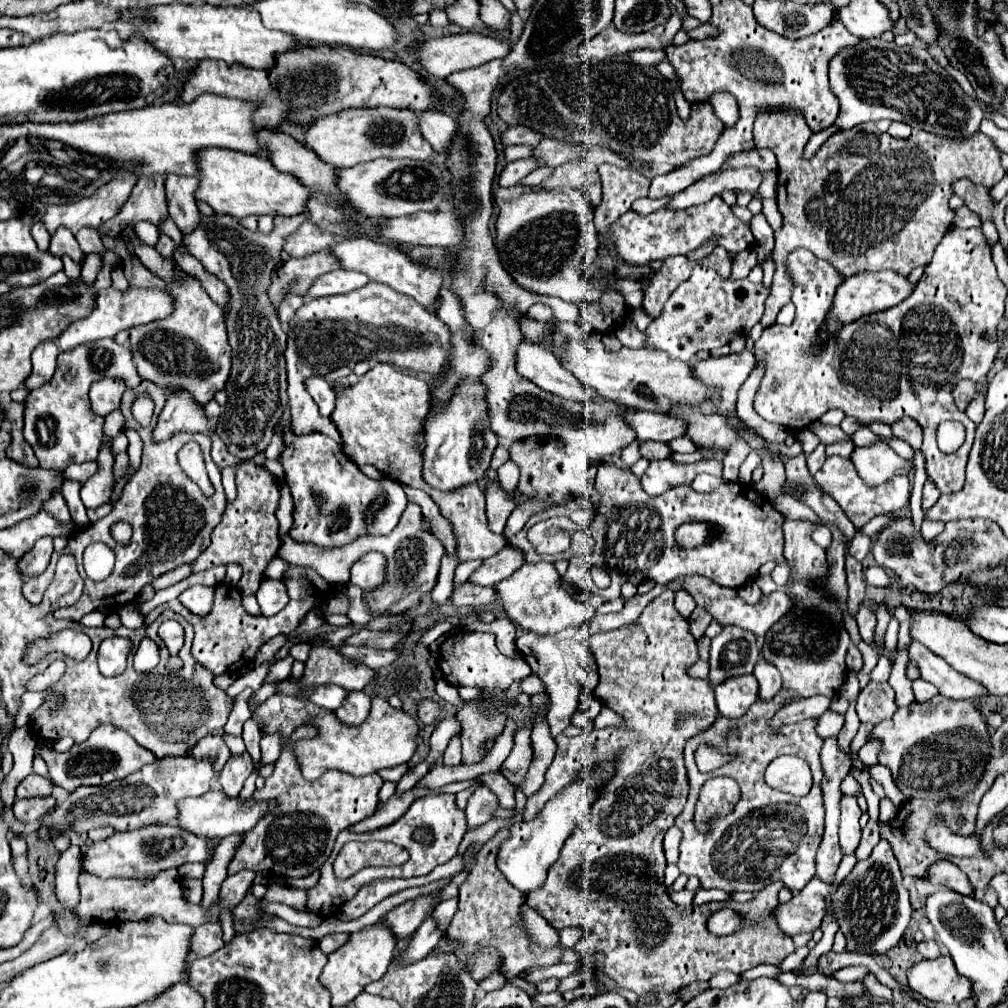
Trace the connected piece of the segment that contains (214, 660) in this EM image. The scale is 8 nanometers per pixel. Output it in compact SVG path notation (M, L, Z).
M290 565L290 569L284 575L286 587L288 587L288 595L290 595L290 603L272 617L254 617L250 613L246 613L246 609L242 607L242 599L240 599L240 591L236 587L230 585L218 585L216 587L216 599L214 599L214 609L208 617L196 617L190 611L186 611L186 607L182 607L182 603L178 599L172 599L166 603L166 607L174 609L176 613L180 613L192 627L194 627L194 641L192 641L192 657L202 663L208 671L212 671L214 675L222 675L222 673L236 673L242 663L252 661L258 647L264 645L268 639L276 637L276 635L286 635L290 637L298 625L302 623L302 619L306 617L306 613L312 607L312 595L314 589L318 589L324 597L330 595L330 583L324 583L322 577L318 577L318 573L314 569L306 569L306 567L296 567Z

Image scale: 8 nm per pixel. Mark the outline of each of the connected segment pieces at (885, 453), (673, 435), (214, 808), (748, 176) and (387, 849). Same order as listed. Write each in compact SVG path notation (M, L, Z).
M876 441L868 447L856 447L852 461L862 481L872 487L886 483L894 475L908 475L912 469L912 465L898 457L884 441Z
M628 407L628 411L624 411L624 419L638 433L640 441L652 439L668 443L672 439L680 439L686 435L686 421L668 413L636 411L634 407Z
M220 789L208 791L206 795L200 797L192 797L192 799L182 799L182 803L176 803L178 807L178 815L176 815L176 825L184 831L192 831L194 835L204 835L208 839L212 837L226 837L232 833L246 833L250 831L258 819L274 807L274 803L256 803L254 799L250 799L248 803L240 803L238 797L230 799L226 797Z
M752 167L742 169L728 169L728 171L716 171L712 175L706 175L704 179L696 181L676 197L672 197L666 205L666 209L682 211L690 205L704 203L716 195L722 195L724 191L756 191L760 187L762 175Z
M350 841L342 847L338 859L333 864L333 869L338 878L346 879L364 867L401 866L409 858L408 851L394 843Z

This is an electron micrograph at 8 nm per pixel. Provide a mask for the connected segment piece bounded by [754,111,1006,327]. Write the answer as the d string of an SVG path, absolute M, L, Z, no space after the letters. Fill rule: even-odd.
M770 111L762 113L754 125L756 149L768 147L778 159L778 209L784 217L784 225L776 231L776 247L772 251L772 261L776 265L774 283L768 295L768 303L762 315L762 327L776 323L776 315L784 303L790 301L790 279L786 273L786 257L796 247L812 251L818 259L832 263L844 277L858 271L884 271L892 269L900 275L908 275L918 265L928 265L936 245L954 225L954 211L948 201L952 197L952 183L956 179L970 179L974 185L984 185L992 189L1002 177L1000 151L994 143L978 133L968 139L944 139L926 131L912 133L908 139L892 139L888 133L880 133L874 123L856 125L850 131L834 133L812 159L804 159L804 147L812 131L806 127L804 119L790 113Z

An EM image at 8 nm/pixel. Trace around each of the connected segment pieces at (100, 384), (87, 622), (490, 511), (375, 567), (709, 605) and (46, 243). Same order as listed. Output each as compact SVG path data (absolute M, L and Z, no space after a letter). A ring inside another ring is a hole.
M100 379L90 387L90 403L96 415L108 415L110 411L120 407L122 393L126 391L126 383L122 379Z
M93 611L85 615L81 619L80 623L86 627L102 627L104 626L106 616L106 614L103 614L99 611Z
M490 483L486 491L486 515L490 530L494 533L503 533L506 519L514 511L516 501L512 501L500 487L500 483Z
M368 551L350 567L350 583L362 589L374 589L386 581L386 559L382 553Z
M700 575L674 579L674 581L666 583L664 587L672 589L672 591L686 591L686 593L690 593L694 597L694 601L696 601L696 607L706 609L712 615L712 619L718 621L722 627L728 627L728 625L740 627L740 629L752 631L754 635L760 635L760 637L776 623L776 619L784 617L792 609L792 601L782 591L774 591L770 595L762 595L762 599L756 605L748 605L748 603L744 603L740 599L736 589L728 589L728 587L722 587L722 585L716 585L714 581L710 581L706 577L700 577Z
M34 223L32 225L32 237L36 241L36 245L40 247L40 251L46 251L50 247L50 235L48 231L42 227L42 223Z

